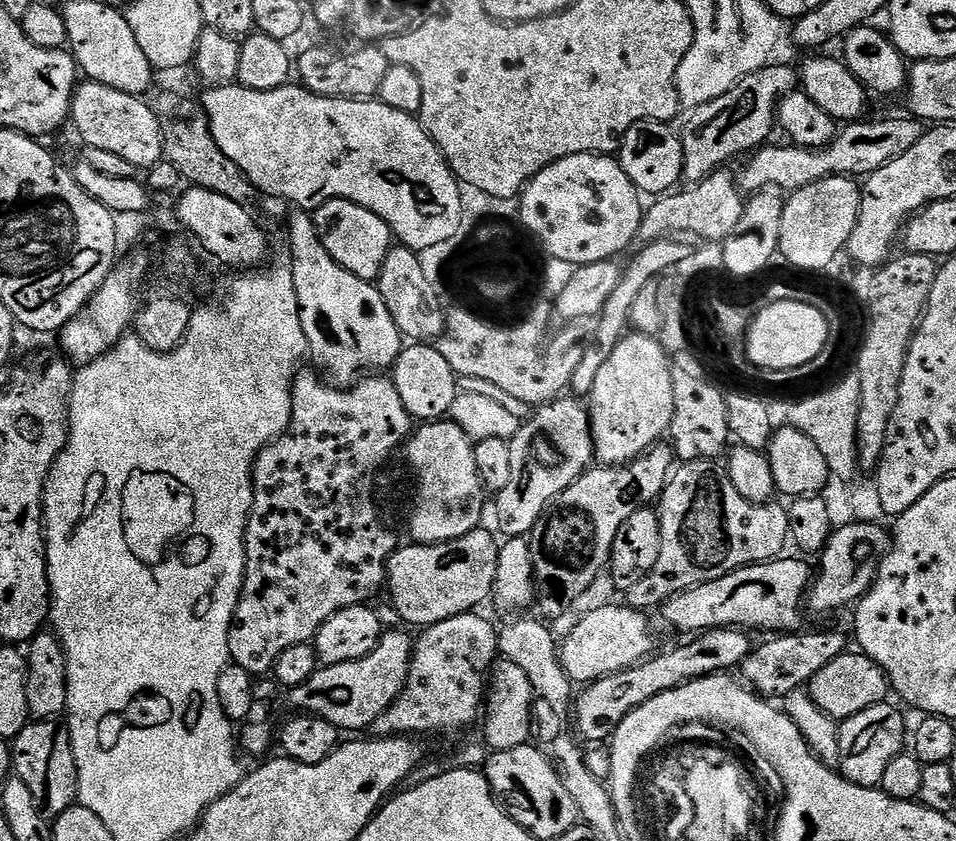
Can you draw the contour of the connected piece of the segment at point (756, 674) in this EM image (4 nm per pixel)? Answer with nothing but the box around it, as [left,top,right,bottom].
[739,632,850,698]

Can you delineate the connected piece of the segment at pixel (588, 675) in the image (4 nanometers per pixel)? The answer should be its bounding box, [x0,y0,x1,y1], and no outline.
[558,602,657,686]

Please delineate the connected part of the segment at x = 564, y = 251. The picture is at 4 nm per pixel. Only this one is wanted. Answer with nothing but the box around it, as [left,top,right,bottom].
[518,152,645,266]

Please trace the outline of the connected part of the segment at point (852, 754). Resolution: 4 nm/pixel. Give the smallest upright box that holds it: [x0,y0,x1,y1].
[839,702,906,788]

